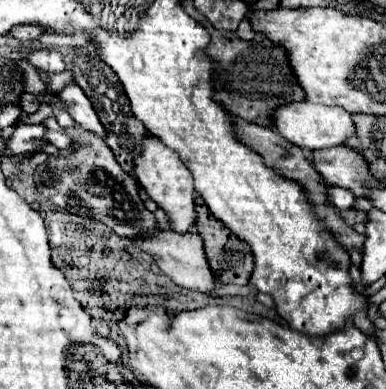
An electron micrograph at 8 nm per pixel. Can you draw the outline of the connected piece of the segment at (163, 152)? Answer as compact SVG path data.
M155 135L143 137L141 145L143 145L141 153L133 159L133 169L139 179L139 185L149 193L153 201L157 201L159 207L165 209L165 213L171 219L171 227L177 233L187 233L191 229L191 223L195 221L195 209L193 209L195 189L191 171L183 165L183 161L179 161L179 155L173 149L169 149L159 137Z

